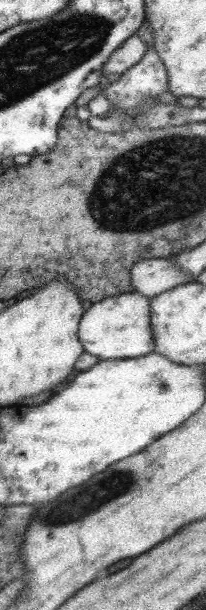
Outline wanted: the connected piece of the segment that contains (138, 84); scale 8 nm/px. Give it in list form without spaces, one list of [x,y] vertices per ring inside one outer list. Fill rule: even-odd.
[[[144,21],[138,27],[136,35],[141,38],[145,46],[142,58],[132,65],[125,73],[121,73],[119,80],[109,82],[105,85],[104,94],[111,103],[111,110],[125,111],[140,108],[145,104],[155,102],[154,97],[162,91],[167,91],[167,74],[165,65],[154,48],[154,37],[152,36],[151,26]]]

